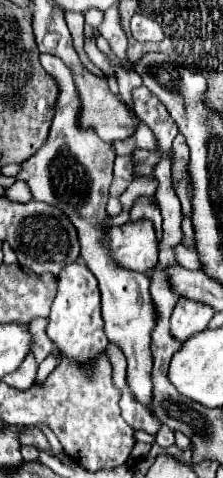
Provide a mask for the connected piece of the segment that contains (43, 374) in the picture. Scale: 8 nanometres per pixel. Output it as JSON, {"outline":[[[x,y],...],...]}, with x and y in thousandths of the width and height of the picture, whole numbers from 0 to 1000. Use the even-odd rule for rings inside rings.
{"outline":[[[256,734],[224,741],[188,759],[170,764],[157,801],[179,803],[197,799],[269,755],[269,743],[260,743]]]}

